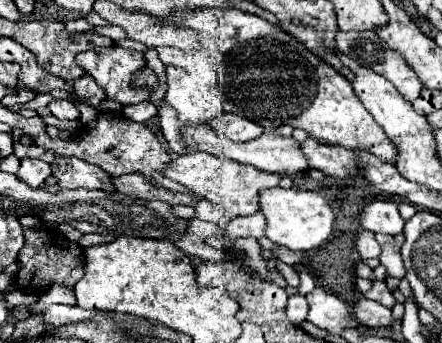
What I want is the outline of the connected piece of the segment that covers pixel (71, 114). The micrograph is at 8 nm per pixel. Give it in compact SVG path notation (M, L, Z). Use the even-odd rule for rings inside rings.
M52 100L48 104L48 108L60 120L78 120L80 118L78 108L72 102L68 102L68 100Z

